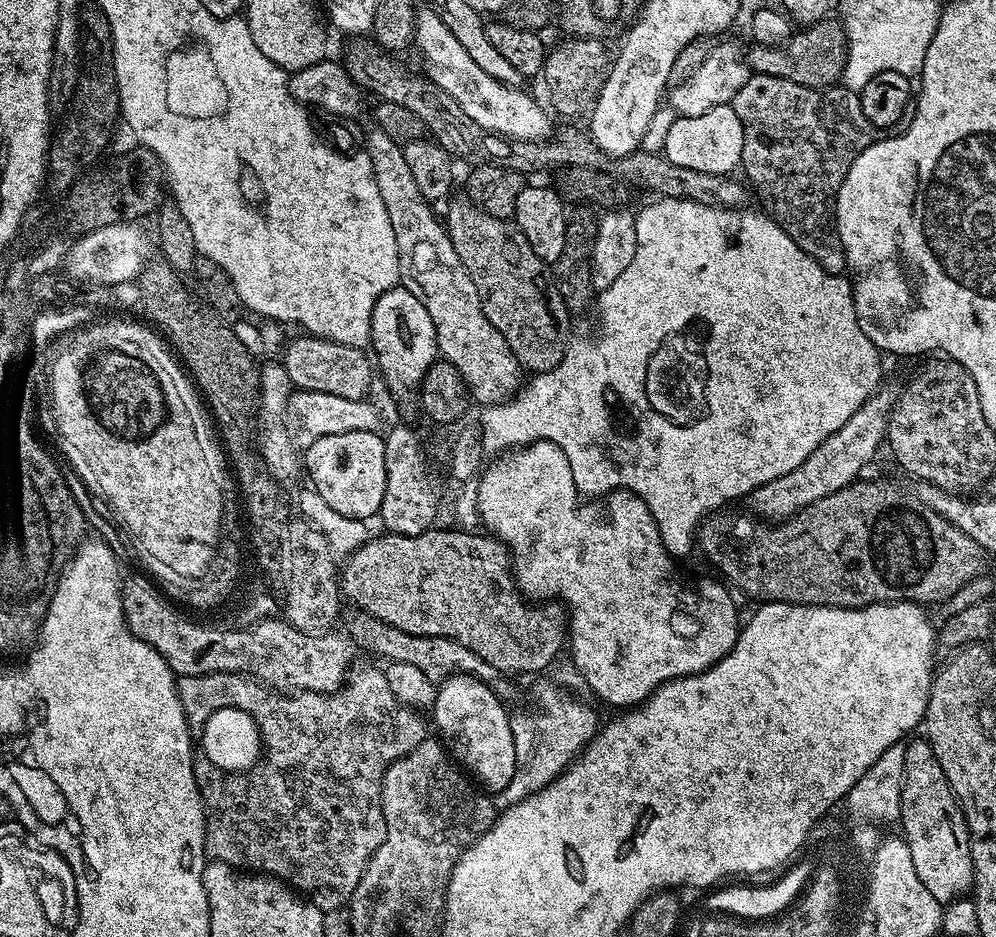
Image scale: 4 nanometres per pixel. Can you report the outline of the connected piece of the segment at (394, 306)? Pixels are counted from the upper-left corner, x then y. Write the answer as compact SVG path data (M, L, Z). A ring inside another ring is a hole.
M402 286L386 290L378 298L372 311L371 351L374 353L374 364L384 375L384 384L400 400L408 400L421 391L424 376L430 366L438 359L436 331L426 306ZM376 351L376 356L375 352Z

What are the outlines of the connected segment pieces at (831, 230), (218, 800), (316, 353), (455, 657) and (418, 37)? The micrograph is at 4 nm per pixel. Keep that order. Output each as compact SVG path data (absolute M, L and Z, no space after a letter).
M752 74L746 86L734 94L731 108L741 120L744 131L739 167L748 175L751 191L760 195L763 211L807 256L814 258L822 270L841 275L846 261L836 232L836 195L850 166L854 166L854 158L869 148L878 136L878 129L863 113L859 95L843 86L807 88L786 78Z
M378 667L364 668L361 672L353 671L347 679L346 687L333 694L323 692L301 692L299 694L281 694L249 677L239 676L233 672L219 672L218 674L202 674L201 676L182 676L177 679L176 689L178 698L182 702L184 717L188 727L193 730L200 730L216 710L223 707L236 707L245 711L256 723L260 732L262 755L258 761L243 772L226 772L216 765L212 765L209 758L203 754L197 755L192 761L196 785L200 791L200 803L204 805L204 855L208 860L221 860L230 865L231 868L247 870L253 874L267 874L275 876L277 880L287 882L297 893L303 894L311 900L314 906L318 906L321 912L334 912L343 909L349 903L378 846L386 838L386 818L382 810L380 795L382 794L382 782L386 770L395 760L410 754L426 739L424 724L419 720L417 713L411 708L405 708L394 698L390 686L386 682L383 671Z
M300 334L285 350L282 363L286 374L290 374L293 385L306 392L325 392L338 394L338 398L363 400L372 388L374 364L363 348L346 346L333 340L321 340L319 336L311 334Z
M359 616L352 628L355 634L364 639L365 644L374 652L386 657L387 661L409 662L410 666L415 666L425 674L426 678L440 682L447 679L453 673L472 675L483 681L489 687L497 687L502 674L490 666L488 662L483 662L482 658L474 654L472 650L466 649L461 643L441 636L407 636L404 632L369 616Z
M421 7L417 11L414 44L417 49L420 47L425 62L432 67L427 69L428 79L442 86L442 90L446 90L450 98L459 102L462 110L466 110L466 114L470 114L470 118L474 118L474 122L478 122L478 126L482 126L485 132L513 140L543 141L549 135L549 113L540 109L539 102L530 93L523 92L523 87L503 84L490 78L490 74L481 70L474 58L466 54L465 48L458 43L458 38L454 38L454 34L446 30L446 22L442 22L442 18L438 18L431 7Z

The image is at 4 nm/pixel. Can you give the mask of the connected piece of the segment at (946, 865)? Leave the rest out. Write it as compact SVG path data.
M924 738L911 740L905 743L905 774L904 785L901 786L901 810L898 824L904 827L902 839L910 848L918 878L922 880L926 889L930 890L930 894L944 906L963 897L966 893L964 891L967 888L969 891L973 887L972 836L968 832L964 812L960 809L960 803L957 802L955 794L952 793L950 782L934 754L932 745Z

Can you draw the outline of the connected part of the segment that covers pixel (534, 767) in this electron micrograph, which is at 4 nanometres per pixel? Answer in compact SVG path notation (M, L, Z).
M544 680L524 696L520 708L508 713L510 734L514 738L514 778L500 792L492 796L492 805L503 810L522 802L530 794L554 782L572 763L584 745L596 735L602 719L584 700L567 692L560 684Z

